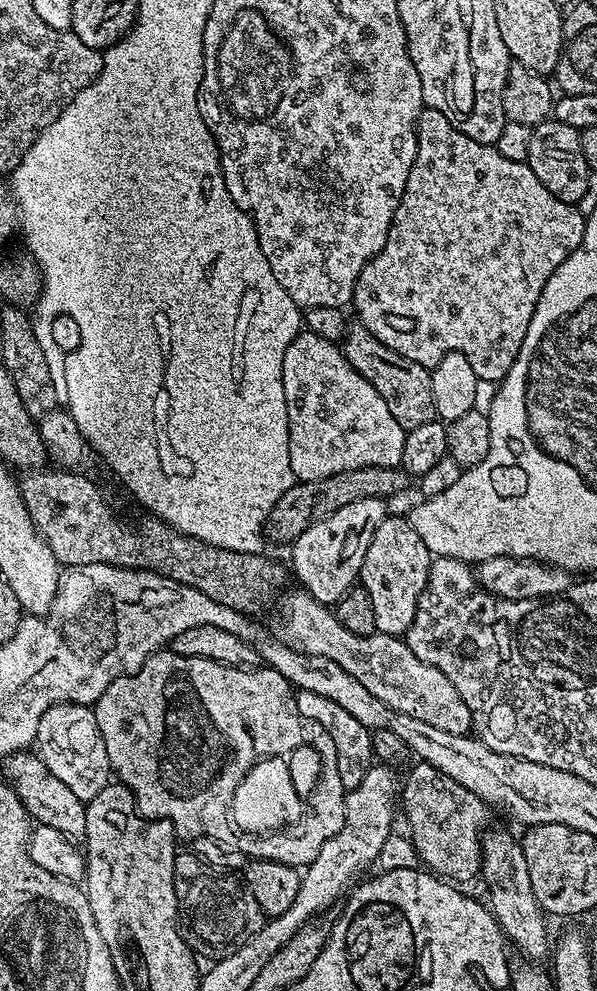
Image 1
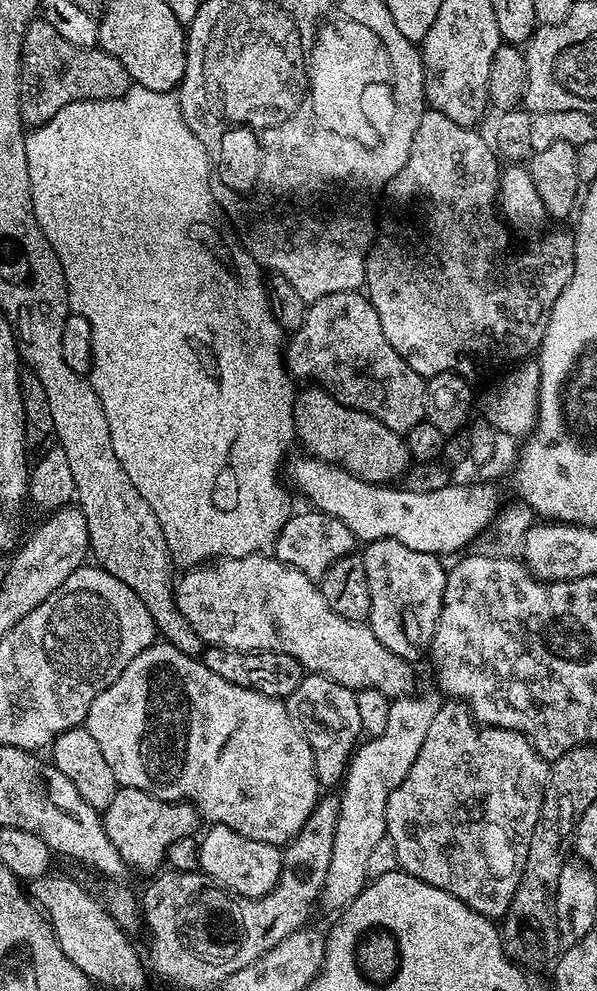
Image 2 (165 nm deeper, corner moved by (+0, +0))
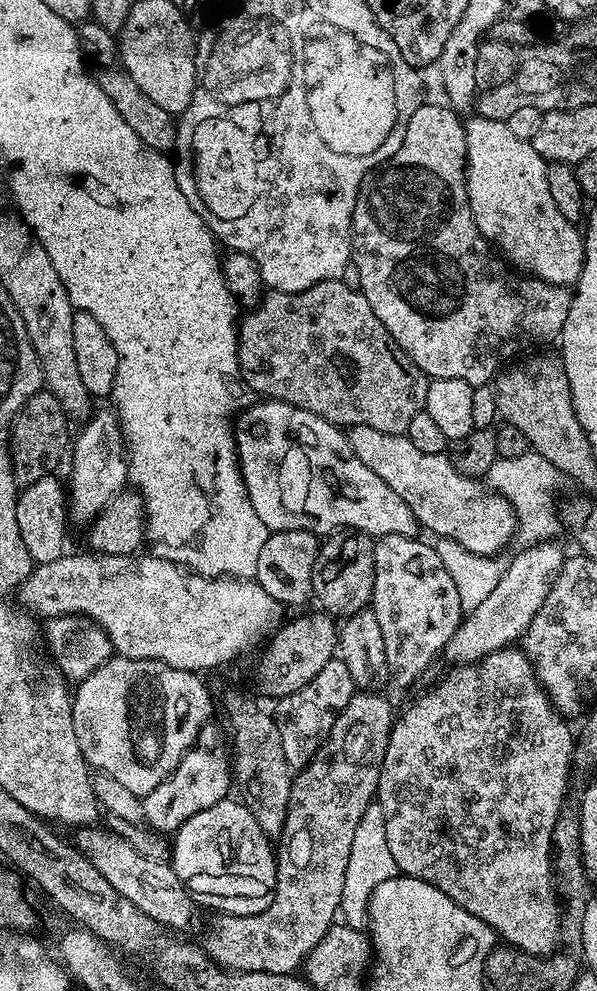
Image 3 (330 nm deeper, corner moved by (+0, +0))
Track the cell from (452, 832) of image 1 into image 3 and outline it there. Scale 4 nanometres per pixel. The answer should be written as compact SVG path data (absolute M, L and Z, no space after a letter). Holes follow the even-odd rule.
M516 646L499 648L496 652L488 652L480 660L460 662L452 666L441 678L437 688L418 697L401 716L399 713L395 717L380 763L380 777L376 787L376 800L382 806L382 814L386 818L386 846L390 846L390 854L394 854L397 869L405 876L430 882L430 886L442 890L446 898L458 902L462 910L482 918L482 922L486 922L486 926L490 926L505 945L541 958L556 951L562 936L562 904L554 887L552 831L556 820L562 815L563 808L560 807L568 792L568 775L574 769L574 732L568 729L567 723L569 721L553 706L552 697L545 692L527 654Z

